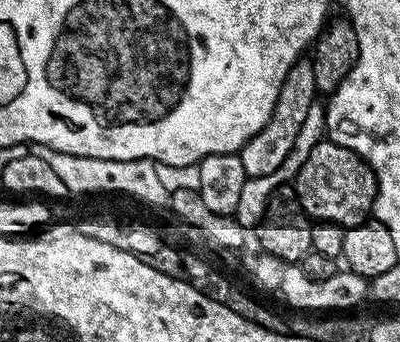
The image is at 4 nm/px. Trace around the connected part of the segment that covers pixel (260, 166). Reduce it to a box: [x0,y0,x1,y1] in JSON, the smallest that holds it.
[240,61,318,178]

